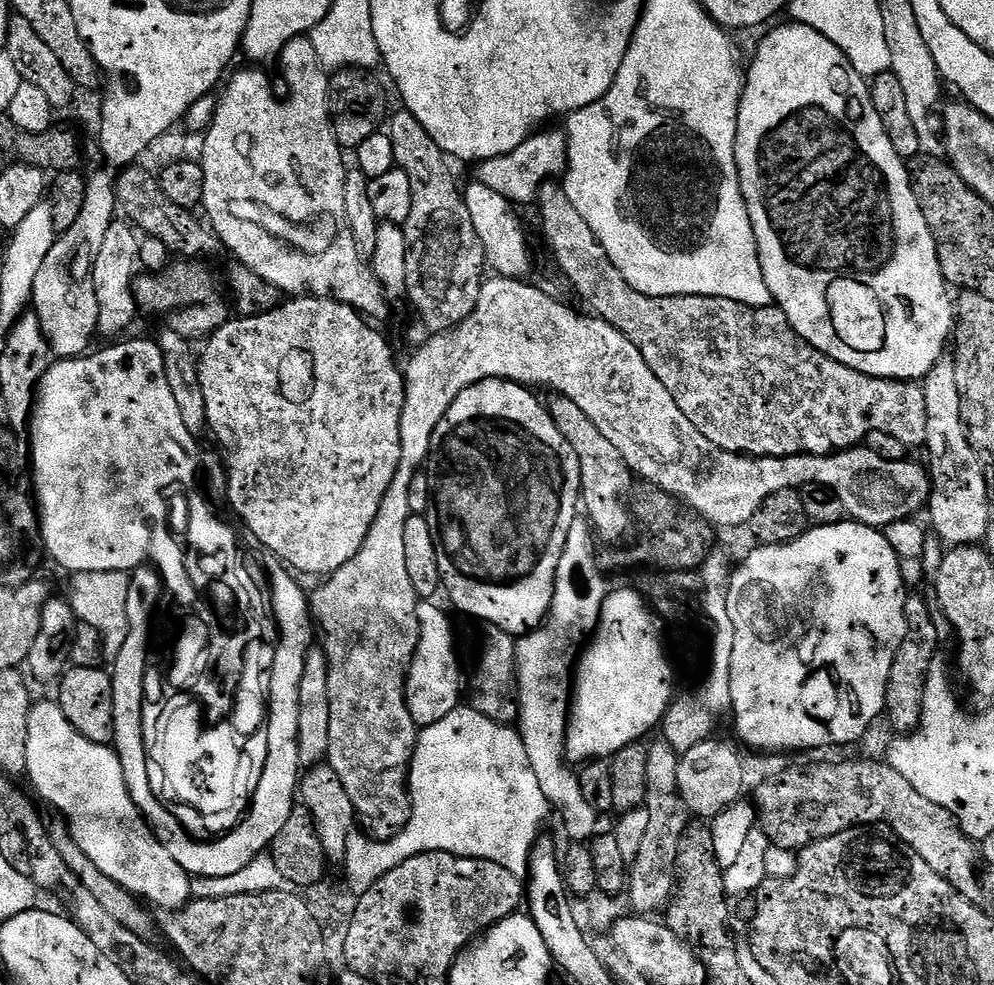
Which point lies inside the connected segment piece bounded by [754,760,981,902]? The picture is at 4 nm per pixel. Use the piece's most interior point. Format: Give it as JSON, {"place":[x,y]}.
{"place":[800,806]}

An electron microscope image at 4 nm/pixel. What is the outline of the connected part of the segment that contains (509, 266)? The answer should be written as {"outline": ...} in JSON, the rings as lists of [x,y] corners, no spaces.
{"outline":[[[471,181],[471,185],[463,189],[464,205],[470,212],[474,230],[482,242],[485,263],[493,273],[512,279],[527,277],[530,270],[530,248],[526,232],[517,216],[511,212],[511,201],[491,190],[480,181]]]}

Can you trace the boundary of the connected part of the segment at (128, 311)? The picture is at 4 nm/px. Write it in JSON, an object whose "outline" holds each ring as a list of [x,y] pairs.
{"outline":[[[113,222],[110,230],[106,230],[102,250],[98,250],[98,258],[94,262],[94,294],[98,294],[98,306],[100,307],[96,330],[101,337],[119,337],[116,335],[126,331],[131,326],[132,319],[138,316],[132,285],[138,275],[139,262],[140,240],[137,229],[127,222]]]}

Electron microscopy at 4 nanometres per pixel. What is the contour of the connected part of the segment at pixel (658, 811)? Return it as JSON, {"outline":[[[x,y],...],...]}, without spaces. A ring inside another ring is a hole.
{"outline":[[[663,738],[646,748],[646,794],[644,795],[643,809],[648,814],[646,822],[646,834],[642,837],[642,844],[638,846],[636,856],[630,862],[626,877],[626,897],[632,903],[631,911],[636,914],[656,914],[663,909],[668,902],[668,895],[672,892],[672,872],[676,869],[678,858],[678,838],[682,838],[682,830],[690,823],[688,807],[682,802],[678,792],[678,754],[667,744]]]}

